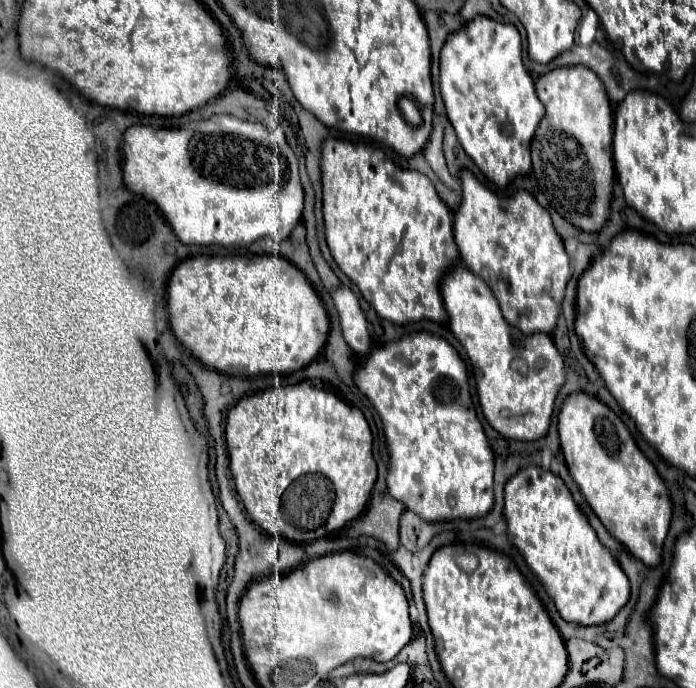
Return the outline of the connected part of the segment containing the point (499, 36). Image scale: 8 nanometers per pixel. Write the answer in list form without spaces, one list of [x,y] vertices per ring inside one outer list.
[[[477,17],[465,29],[449,35],[441,51],[441,95],[445,101],[447,117],[457,133],[465,153],[497,187],[505,187],[513,177],[531,171],[531,139],[545,115],[543,103],[535,95],[533,79],[523,65],[521,37],[515,25],[497,23],[489,17]]]

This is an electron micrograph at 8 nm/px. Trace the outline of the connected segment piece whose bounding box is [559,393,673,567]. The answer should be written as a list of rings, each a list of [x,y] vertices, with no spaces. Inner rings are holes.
[[[573,393],[565,399],[561,413],[559,413],[559,437],[561,437],[561,449],[567,461],[567,467],[577,481],[581,493],[585,495],[587,503],[595,511],[595,515],[601,519],[603,527],[627,547],[627,551],[643,561],[647,567],[657,567],[661,563],[663,543],[669,531],[671,523],[671,497],[665,481],[653,467],[653,463],[639,451],[635,445],[629,429],[625,423],[599,399],[587,395],[587,393]]]

